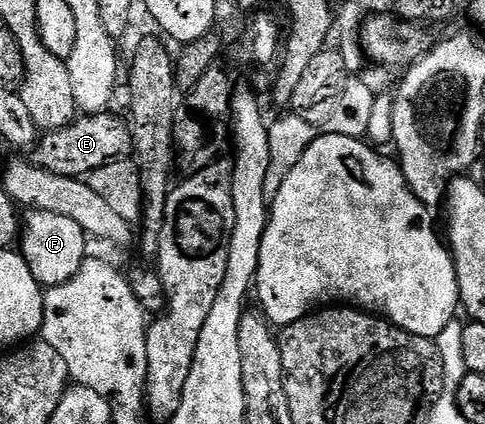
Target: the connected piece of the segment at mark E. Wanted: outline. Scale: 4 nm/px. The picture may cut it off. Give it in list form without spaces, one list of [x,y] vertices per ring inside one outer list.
[[[106,110],[81,114],[67,126],[54,132],[45,132],[31,149],[32,163],[51,174],[85,178],[90,172],[99,170],[99,166],[110,164],[118,158],[132,157],[134,149],[130,125],[125,120],[124,124],[111,113],[112,111]]]

